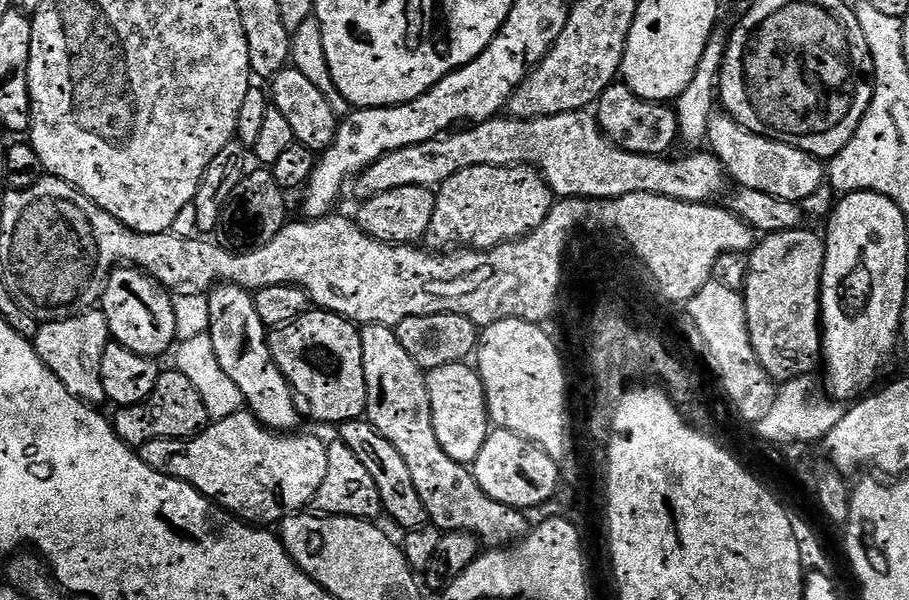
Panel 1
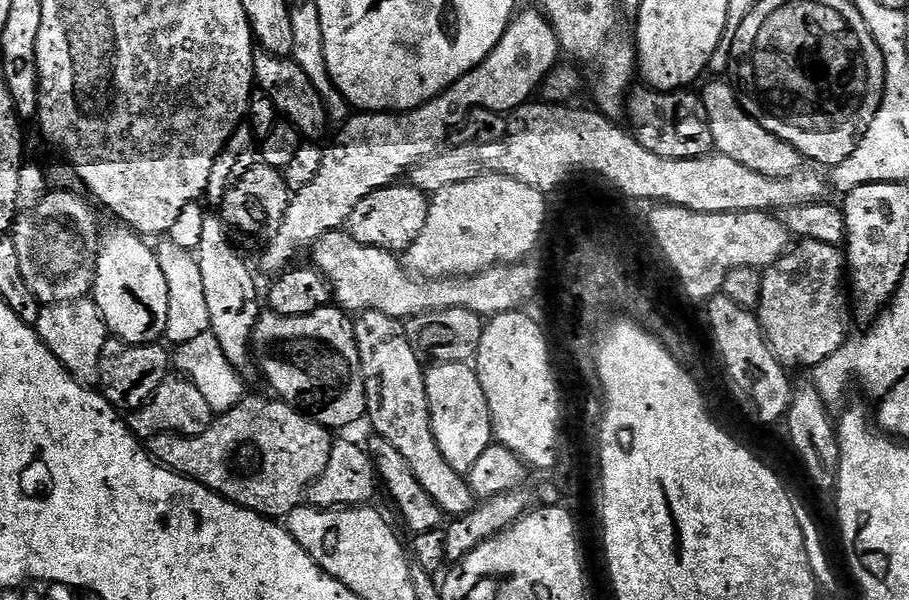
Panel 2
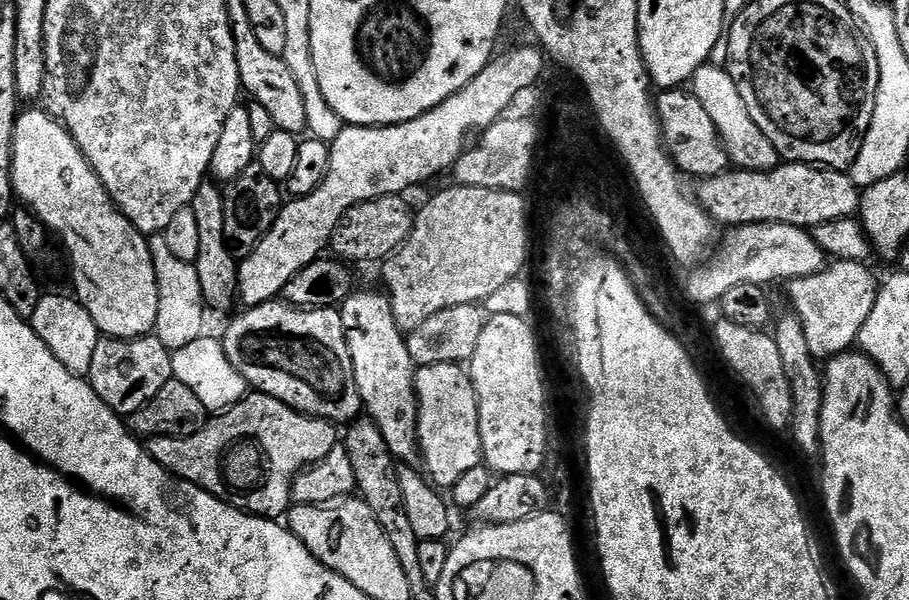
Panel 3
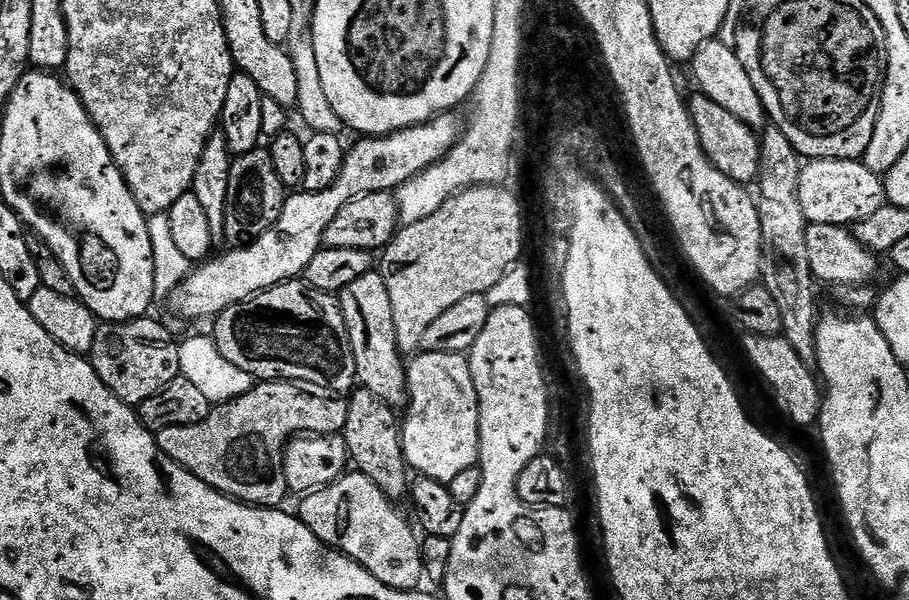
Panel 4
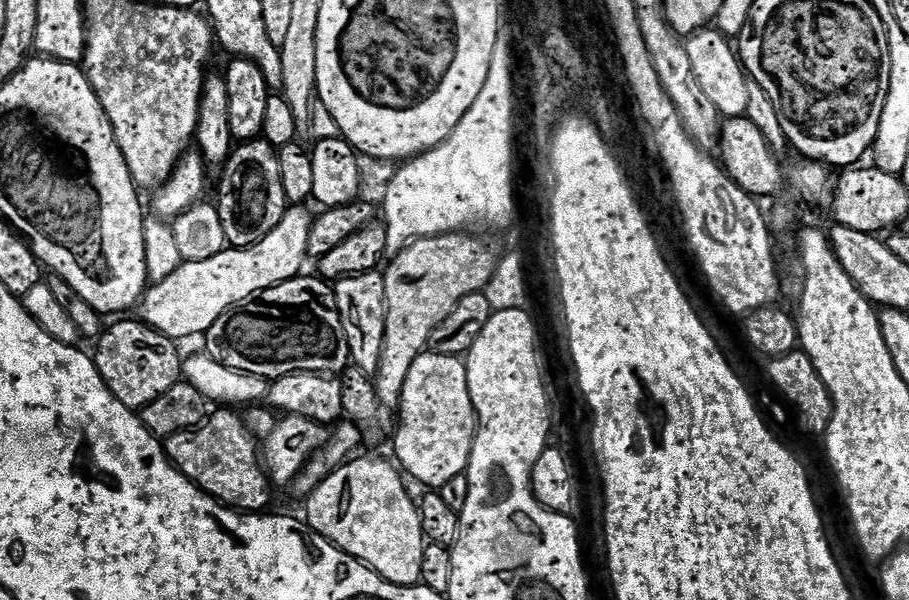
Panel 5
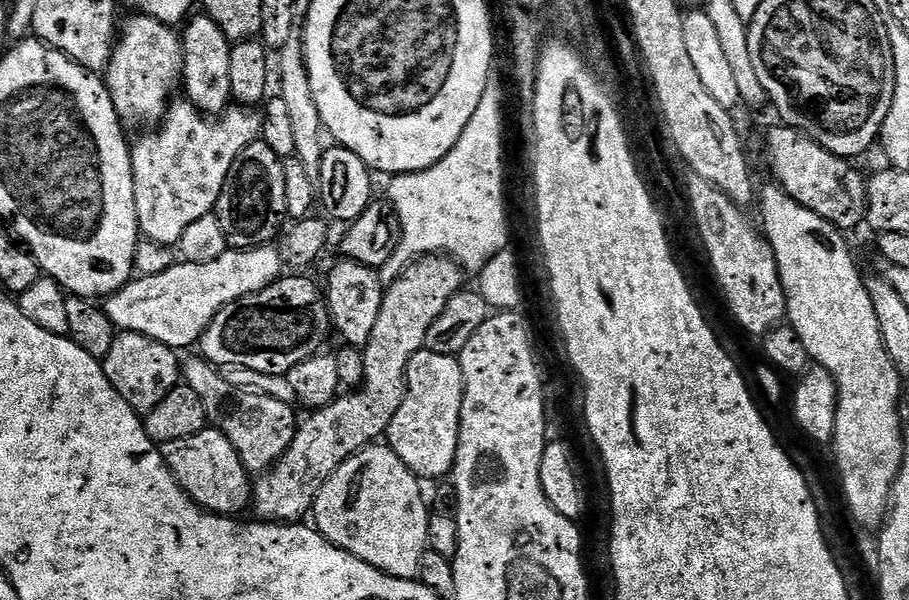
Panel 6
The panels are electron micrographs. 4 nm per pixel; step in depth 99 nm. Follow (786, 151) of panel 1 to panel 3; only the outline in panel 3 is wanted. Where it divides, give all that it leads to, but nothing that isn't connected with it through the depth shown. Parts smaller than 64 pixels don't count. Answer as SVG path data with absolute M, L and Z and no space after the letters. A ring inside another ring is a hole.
M721 69L720 76L704 76L697 74L690 81L691 91L703 101L710 110L710 116L718 126L724 143L728 146L731 159L736 160L741 169L744 170L767 170L776 168L782 162L780 152L767 140L770 132L764 125L760 124L753 116L748 102L742 95L740 86L735 78L728 72L729 69Z

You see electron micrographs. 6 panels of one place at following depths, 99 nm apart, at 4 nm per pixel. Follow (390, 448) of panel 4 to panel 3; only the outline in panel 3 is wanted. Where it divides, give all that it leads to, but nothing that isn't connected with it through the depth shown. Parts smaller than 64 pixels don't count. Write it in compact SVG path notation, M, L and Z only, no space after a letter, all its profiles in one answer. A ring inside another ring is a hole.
M357 419L349 428L352 429L348 432L346 447L352 455L359 491L368 501L368 505L375 510L381 524L388 529L392 545L401 557L415 557L418 534L410 522L408 513L404 511L404 486L398 479L398 472L396 476L396 464L392 461L394 453L388 448L386 438L374 419Z

